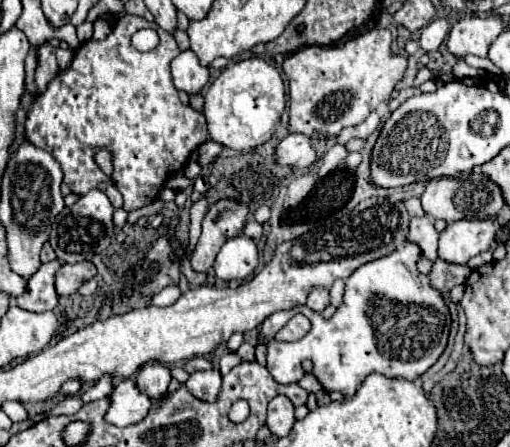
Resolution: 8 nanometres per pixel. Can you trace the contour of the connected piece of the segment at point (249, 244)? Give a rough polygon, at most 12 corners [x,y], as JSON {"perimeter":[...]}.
{"perimeter":[[229,238],[213,264],[217,278],[247,280],[257,266],[257,246]]}

